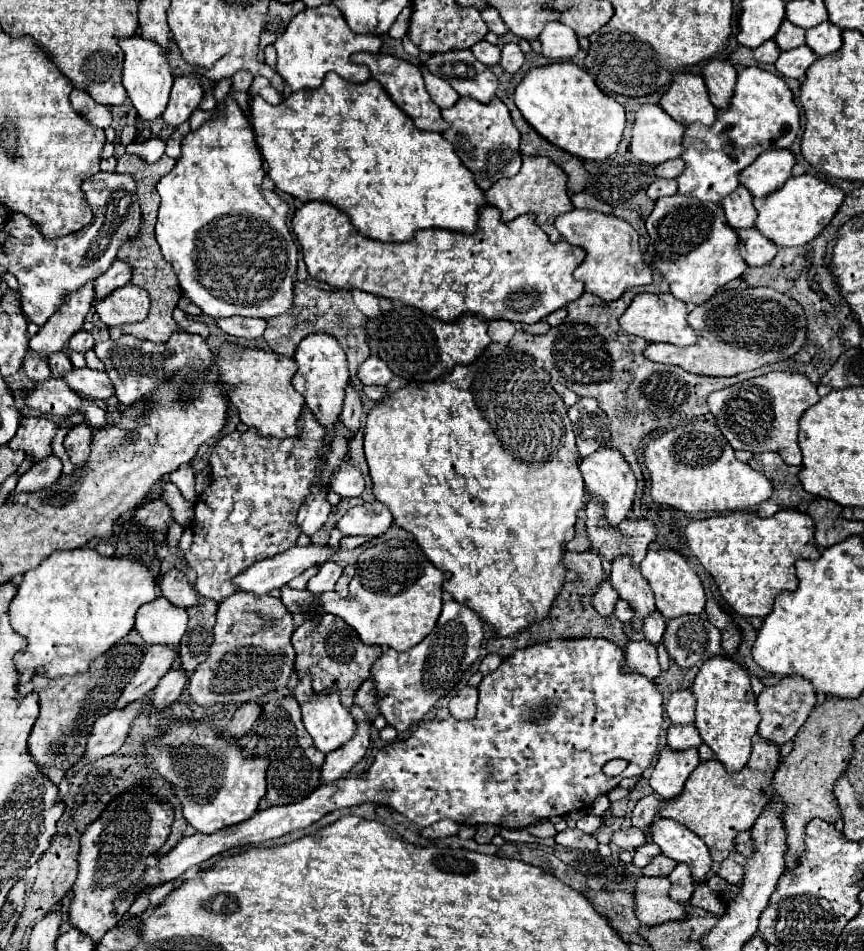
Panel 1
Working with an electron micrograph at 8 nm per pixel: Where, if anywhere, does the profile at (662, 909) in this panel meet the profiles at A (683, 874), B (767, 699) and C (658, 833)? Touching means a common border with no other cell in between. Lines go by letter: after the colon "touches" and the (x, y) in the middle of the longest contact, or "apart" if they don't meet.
A: touches (670, 895)
B: apart
C: apart

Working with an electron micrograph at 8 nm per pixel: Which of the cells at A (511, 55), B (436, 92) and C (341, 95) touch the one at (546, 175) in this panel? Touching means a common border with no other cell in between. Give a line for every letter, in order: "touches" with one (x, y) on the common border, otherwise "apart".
A: apart
B: apart
C: touches (487, 198)

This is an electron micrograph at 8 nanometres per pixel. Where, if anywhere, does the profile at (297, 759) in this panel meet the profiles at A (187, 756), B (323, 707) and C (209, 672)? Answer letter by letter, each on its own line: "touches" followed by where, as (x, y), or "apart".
A: touches (265, 777)
B: touches (308, 732)
C: touches (275, 691)

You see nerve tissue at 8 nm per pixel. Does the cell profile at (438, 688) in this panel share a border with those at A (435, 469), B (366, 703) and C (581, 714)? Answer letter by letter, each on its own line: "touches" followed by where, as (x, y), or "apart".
A: touches (469, 608)
B: touches (375, 695)
C: touches (419, 722)

